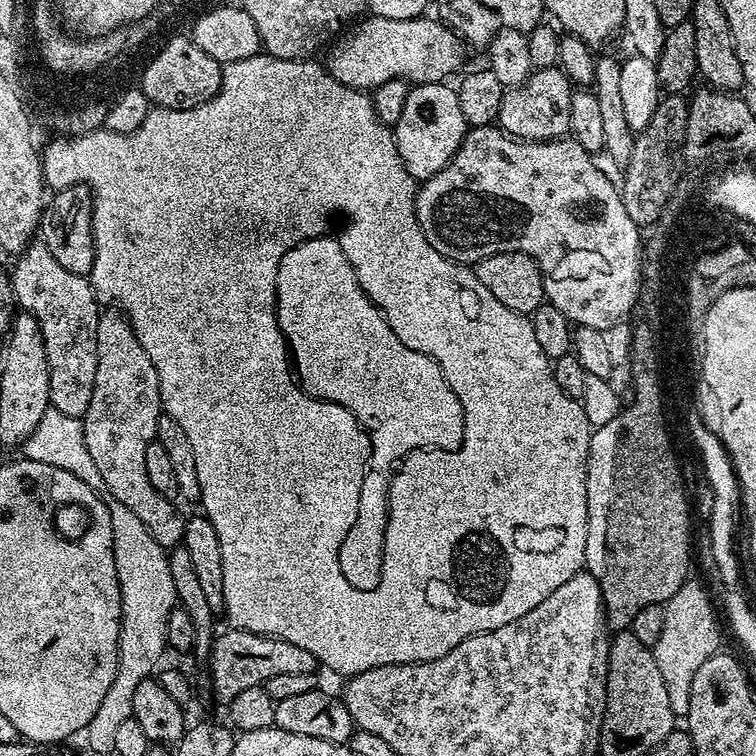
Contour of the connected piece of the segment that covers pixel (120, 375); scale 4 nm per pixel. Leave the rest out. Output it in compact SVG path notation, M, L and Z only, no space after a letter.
M101 311L98 318L98 371L94 373L94 394L90 394L90 406L82 418L86 450L90 450L90 463L98 466L102 474L104 492L111 499L122 502L122 506L128 507L134 513L137 524L147 530L158 546L171 550L184 539L186 516L175 508L177 505L173 501L167 500L162 494L158 494L158 490L154 490L146 474L146 446L150 446L156 439L156 427L161 414L158 370L154 370L154 362L150 362L146 350L142 350L142 342L138 342L123 312Z

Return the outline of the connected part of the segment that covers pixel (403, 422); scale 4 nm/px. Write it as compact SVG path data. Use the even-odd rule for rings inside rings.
M331 236L310 238L290 250L286 250L286 254L282 254L282 262L278 262L278 278L276 279L276 321L281 334L284 335L290 364L300 387L316 400L325 400L350 410L350 414L354 414L356 421L364 427L364 431L368 434L370 445L368 468L364 471L362 486L358 494L358 514L354 514L354 526L350 526L346 538L342 538L342 546L338 550L338 566L342 570L342 578L346 578L346 582L350 582L350 586L363 592L369 592L380 584L384 569L384 543L386 542L386 526L388 525L388 488L392 485L392 477L400 461L412 452L430 448L441 448L443 452L459 452L464 444L462 402L458 402L458 394L454 394L454 390L450 390L450 382L446 382L438 362L434 362L426 354L418 354L418 350L410 350L410 346L402 346L398 334L394 334L394 330L388 324L388 317L376 307L375 302L362 290L354 266L350 266L350 258L346 258L346 254L342 254L342 246L338 246L336 239Z

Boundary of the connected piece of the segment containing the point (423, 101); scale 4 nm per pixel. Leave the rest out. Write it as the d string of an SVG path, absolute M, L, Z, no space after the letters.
M441 82L409 87L402 114L398 114L398 122L394 126L398 158L402 158L406 170L417 182L429 180L448 165L470 127L466 118L462 118L456 88L447 88L446 85Z

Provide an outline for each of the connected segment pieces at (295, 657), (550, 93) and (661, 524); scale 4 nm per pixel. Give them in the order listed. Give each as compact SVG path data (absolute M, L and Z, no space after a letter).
M235 626L227 630L229 632L221 636L219 633L213 639L212 655L206 661L208 676L212 679L212 692L221 702L233 700L250 686L262 686L278 674L313 674L317 671L314 654L310 654L310 650L302 650L302 646L294 646L294 642L254 634Z
M555 68L533 70L517 88L505 91L496 120L509 136L517 140L558 140L569 135L570 98L574 85L565 72Z
M638 406L632 412L618 413L606 426L595 429L590 438L588 451L588 477L586 478L586 494L588 495L588 529L586 530L586 550L584 562L586 570L598 581L604 599L604 613L608 619L608 627L612 630L631 629L632 619L643 607L651 604L663 605L689 579L688 555L692 552L692 524L688 521L688 496L684 493L684 480L680 477L680 464L676 461L677 449L674 443L665 439L664 431L656 428L656 416L648 416L646 410Z

